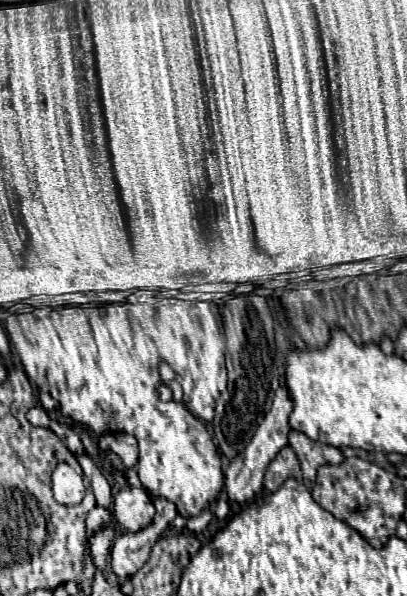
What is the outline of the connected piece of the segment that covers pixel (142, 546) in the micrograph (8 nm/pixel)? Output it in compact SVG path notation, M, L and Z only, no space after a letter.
M154 499L154 507L156 507L156 513L148 527L136 533L116 535L112 543L112 553L110 553L112 557L110 565L112 565L112 571L118 575L118 579L128 579L144 567L146 559L150 557L152 545L160 539L160 535L168 529L168 525L178 515L174 505L166 499Z

